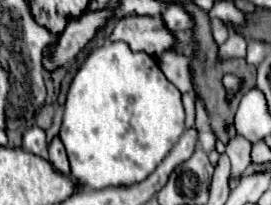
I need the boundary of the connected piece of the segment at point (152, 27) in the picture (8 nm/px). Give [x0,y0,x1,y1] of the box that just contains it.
[110,17,178,57]

